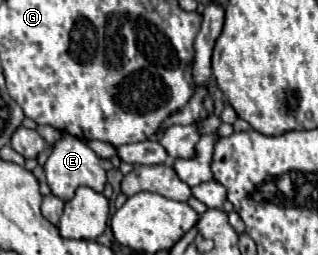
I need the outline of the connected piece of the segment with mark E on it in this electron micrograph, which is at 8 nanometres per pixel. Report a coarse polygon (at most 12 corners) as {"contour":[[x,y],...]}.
{"contour":[[64,133],[44,163],[50,191],[72,199],[80,185],[106,187],[100,157]]}

